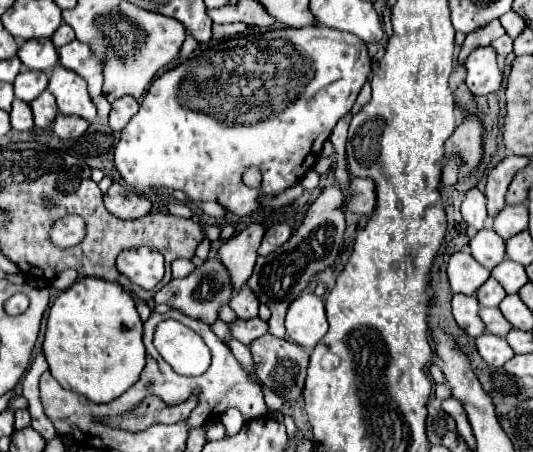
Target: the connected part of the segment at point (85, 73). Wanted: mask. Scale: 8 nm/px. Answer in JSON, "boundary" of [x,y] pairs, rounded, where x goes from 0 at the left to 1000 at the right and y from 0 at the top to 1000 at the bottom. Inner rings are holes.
{"boundary":[[[146,88],[116,102],[109,111],[113,124],[113,146],[139,155],[165,181],[165,204],[173,215],[180,237],[186,268],[195,279],[203,279],[203,254],[208,230],[191,208],[191,142],[188,133],[169,115],[169,106]]]}

